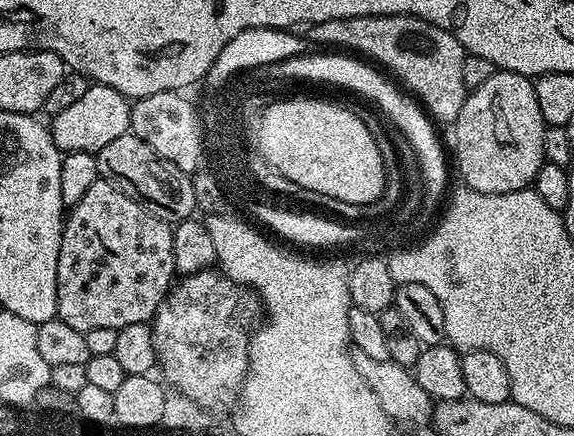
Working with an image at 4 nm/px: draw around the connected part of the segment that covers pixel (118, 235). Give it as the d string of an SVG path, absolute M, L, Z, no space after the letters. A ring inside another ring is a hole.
M98 178L71 207L61 227L57 265L57 317L85 335L91 328L127 328L127 324L149 324L157 314L165 293L175 281L173 226L144 210L131 196L123 196L115 184Z

